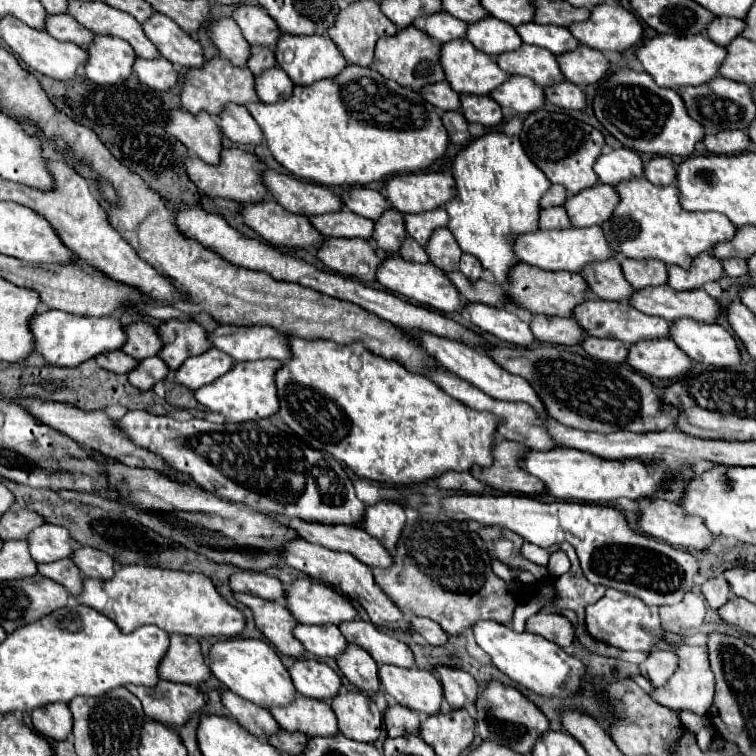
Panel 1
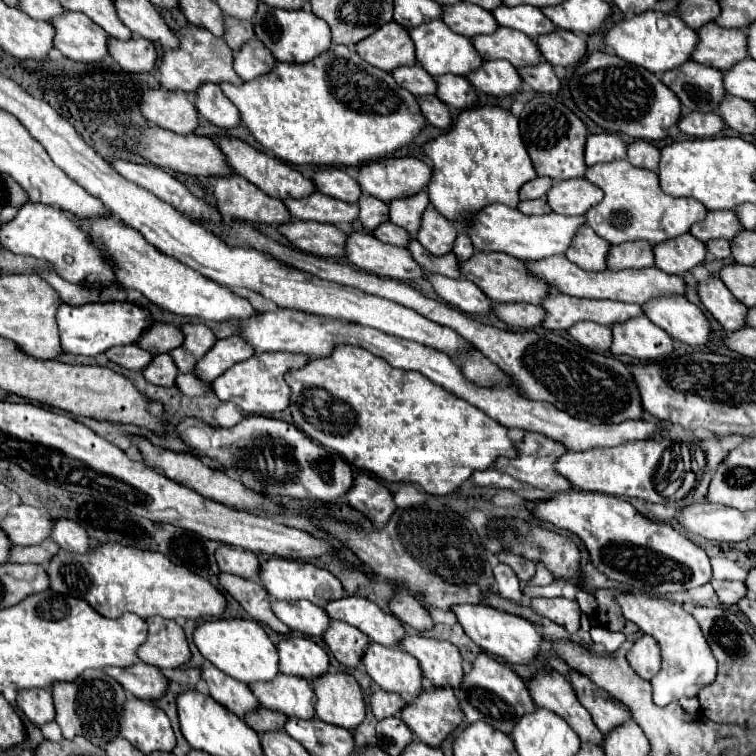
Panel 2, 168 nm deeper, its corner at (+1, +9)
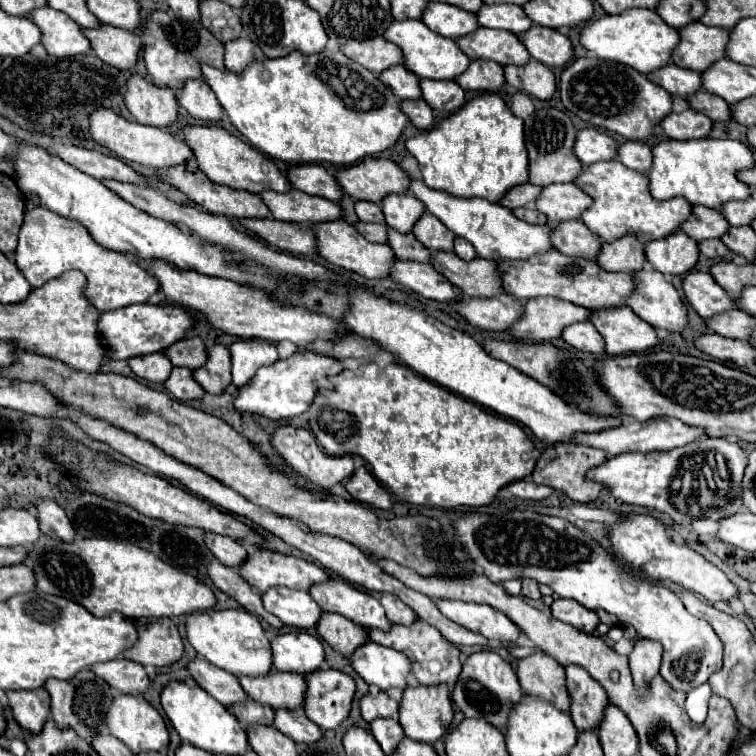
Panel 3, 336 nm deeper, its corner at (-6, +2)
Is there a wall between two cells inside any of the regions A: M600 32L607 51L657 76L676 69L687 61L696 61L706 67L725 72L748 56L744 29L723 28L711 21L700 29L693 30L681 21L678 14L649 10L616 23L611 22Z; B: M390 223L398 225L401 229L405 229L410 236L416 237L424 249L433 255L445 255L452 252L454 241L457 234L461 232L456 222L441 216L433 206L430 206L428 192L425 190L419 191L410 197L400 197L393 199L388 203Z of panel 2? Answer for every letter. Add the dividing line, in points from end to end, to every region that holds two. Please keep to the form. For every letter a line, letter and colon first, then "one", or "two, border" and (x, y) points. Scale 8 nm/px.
A: two, border (696, 30), (698, 39), (691, 52), (690, 60)
B: two, border (429, 206), (422, 212), (420, 224), (415, 235)

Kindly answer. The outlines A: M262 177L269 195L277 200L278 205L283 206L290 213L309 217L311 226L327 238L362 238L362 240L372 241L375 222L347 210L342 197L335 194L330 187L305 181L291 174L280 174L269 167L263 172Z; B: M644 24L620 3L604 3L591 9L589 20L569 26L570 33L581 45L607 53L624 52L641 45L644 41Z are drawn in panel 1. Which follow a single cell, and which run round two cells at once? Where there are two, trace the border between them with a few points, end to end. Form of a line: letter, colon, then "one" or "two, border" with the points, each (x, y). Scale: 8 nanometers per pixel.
A: two, border (344, 207), (338, 211), (320, 213), (309, 217)
B: one

